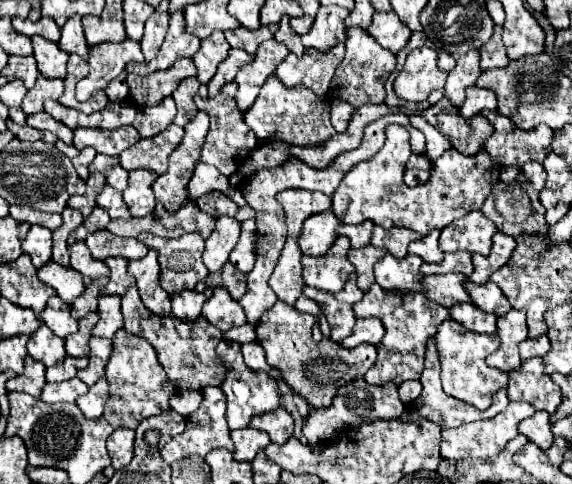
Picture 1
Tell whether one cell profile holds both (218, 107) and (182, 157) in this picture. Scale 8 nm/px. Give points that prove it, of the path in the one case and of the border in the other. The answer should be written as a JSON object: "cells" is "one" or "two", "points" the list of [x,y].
{"cells":"two","points":[[197,164],[199,154],[202,150],[202,145],[204,144],[206,135],[209,131],[209,115],[204,110],[199,110]]}

